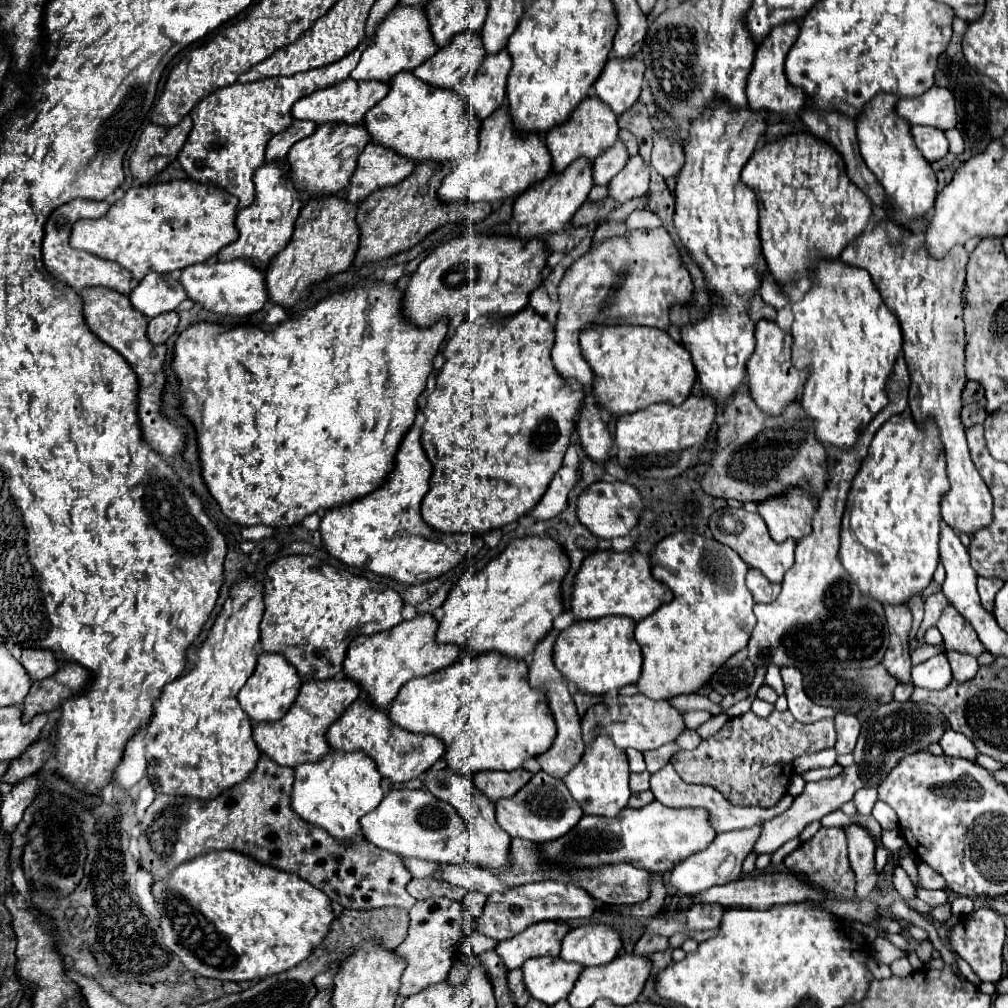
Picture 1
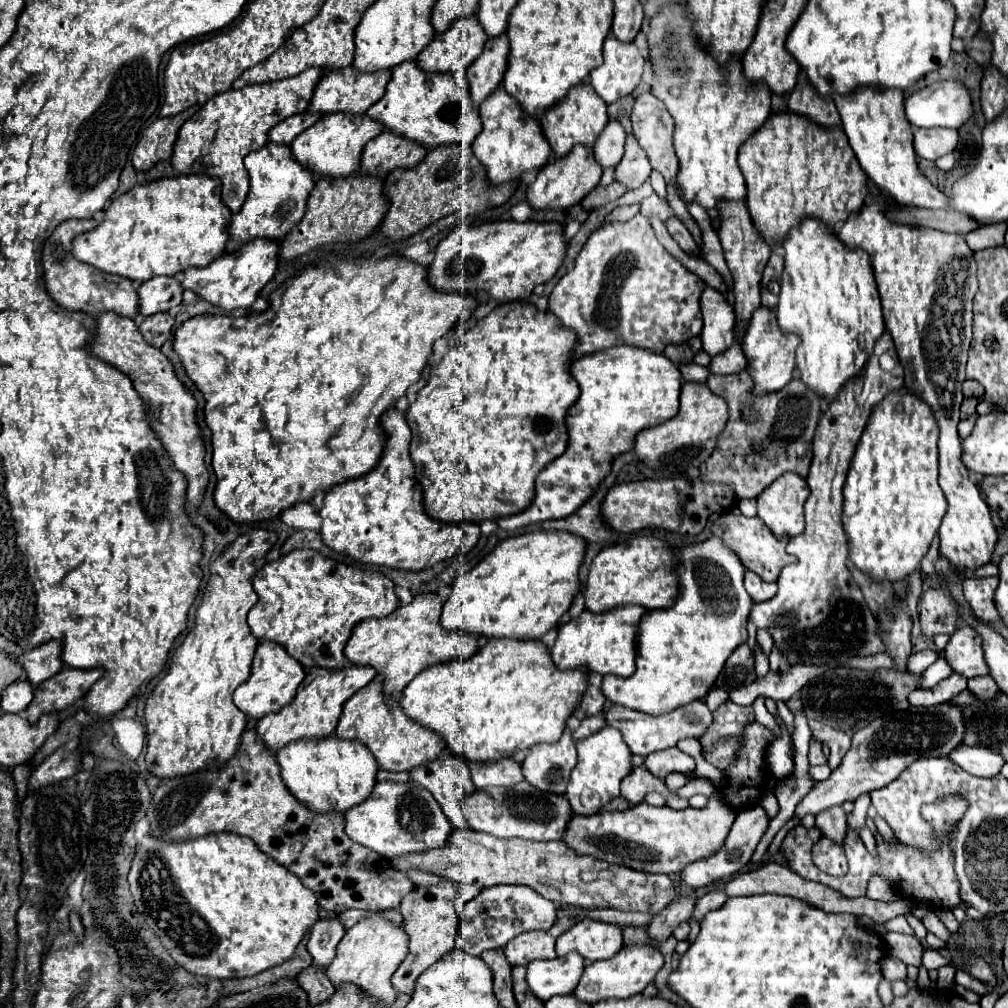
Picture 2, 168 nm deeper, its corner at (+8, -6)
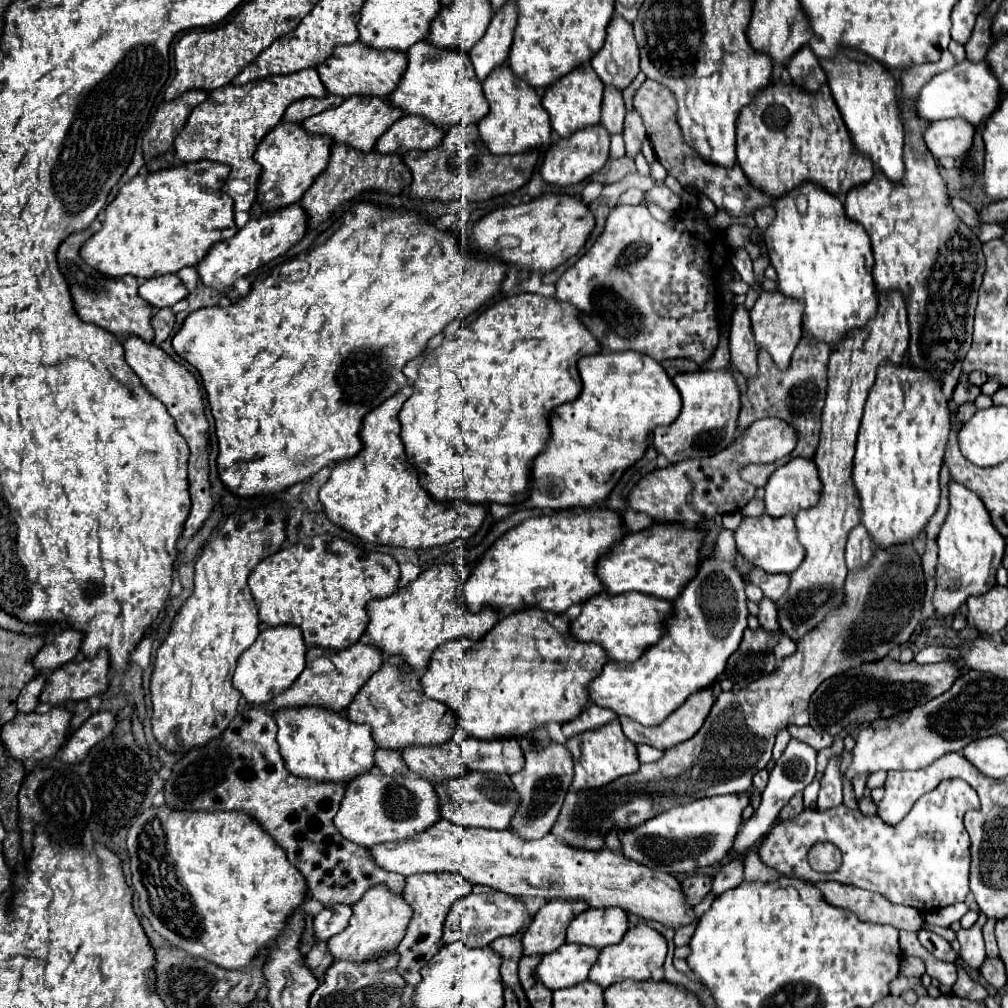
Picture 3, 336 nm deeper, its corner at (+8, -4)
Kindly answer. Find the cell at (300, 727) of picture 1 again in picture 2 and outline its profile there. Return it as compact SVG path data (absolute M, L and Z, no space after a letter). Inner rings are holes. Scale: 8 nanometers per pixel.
M344 667L338 669L336 673L328 673L326 669L310 669L304 677L304 681L298 687L296 697L292 699L290 705L286 705L282 711L278 713L270 713L266 717L262 717L256 723L256 733L262 737L264 745L268 747L268 751L278 753L284 745L290 745L298 739L326 739L334 733L340 713L342 713L342 705L364 685L368 685L372 679L376 677L374 669L366 669L366 667Z

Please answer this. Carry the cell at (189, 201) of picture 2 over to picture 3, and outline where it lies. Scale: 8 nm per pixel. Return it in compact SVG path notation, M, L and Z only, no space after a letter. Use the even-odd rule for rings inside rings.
M196 161L180 167L146 171L146 173L140 171L134 179L130 179L120 187L116 199L106 207L102 229L84 243L80 255L90 267L98 269L104 275L110 277L134 275L138 279L146 279L138 287L138 295L156 309L172 307L174 303L186 299L188 289L176 275L166 275L166 273L178 273L184 267L198 265L214 243L230 239L238 231L234 223L234 201L228 193L222 191L228 175L230 167L214 161Z

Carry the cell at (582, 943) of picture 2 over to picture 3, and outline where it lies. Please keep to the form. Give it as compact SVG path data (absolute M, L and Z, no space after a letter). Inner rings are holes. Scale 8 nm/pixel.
M590 907L570 923L566 941L604 949L608 945L620 943L626 929L628 929L626 911L620 911L620 907L606 909Z

